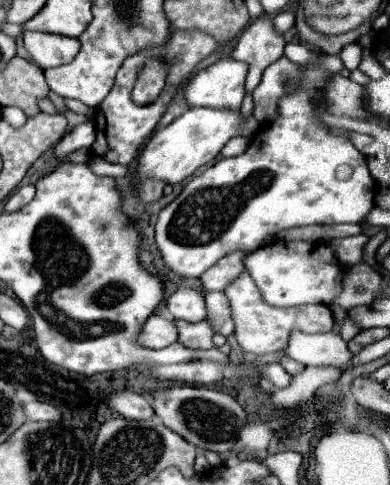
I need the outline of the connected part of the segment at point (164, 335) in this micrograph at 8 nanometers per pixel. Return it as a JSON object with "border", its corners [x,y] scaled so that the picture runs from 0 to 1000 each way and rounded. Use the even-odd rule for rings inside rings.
{"border":[[[392,647],[367,668],[351,705],[367,718],[392,718],[392,722],[423,718],[423,713],[454,705],[454,676],[449,676],[449,668],[444,668],[438,656],[413,652],[413,647]]]}

